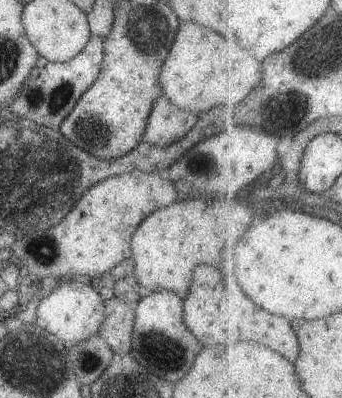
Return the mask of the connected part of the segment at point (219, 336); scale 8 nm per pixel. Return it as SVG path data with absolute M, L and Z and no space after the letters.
M196 266L192 271L192 284L182 299L184 324L202 346L224 344L224 342L234 344L238 340L250 340L274 348L276 352L284 354L284 358L292 362L298 360L300 344L294 326L286 318L274 316L264 308L260 308L252 298L244 294L240 284L234 286L234 276L232 276L232 286L226 286L224 276L220 276L216 268Z

